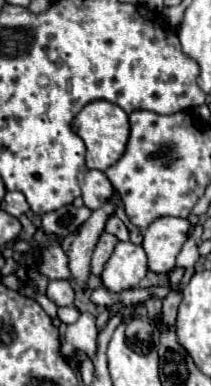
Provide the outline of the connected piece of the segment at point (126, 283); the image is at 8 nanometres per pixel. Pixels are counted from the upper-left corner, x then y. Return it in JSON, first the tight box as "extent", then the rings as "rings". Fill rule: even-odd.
{"extent":[101,242,147,292],"rings":[[[119,242],[101,274],[103,286],[111,292],[137,288],[147,274],[147,254],[143,246]]]}

